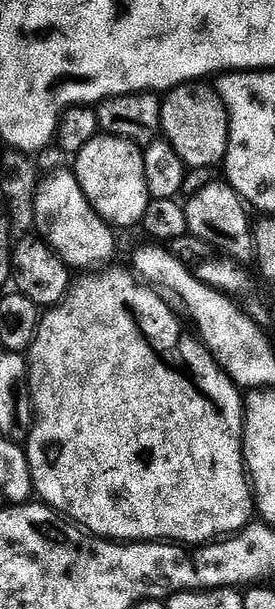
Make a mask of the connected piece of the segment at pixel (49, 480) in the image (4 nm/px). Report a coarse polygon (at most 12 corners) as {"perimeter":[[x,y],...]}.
{"perimeter":[[128,268],[27,354],[36,496],[94,537],[255,517],[242,390]]}

